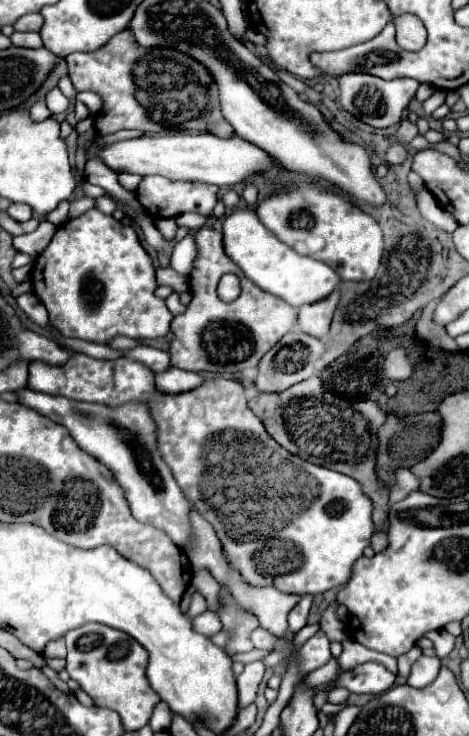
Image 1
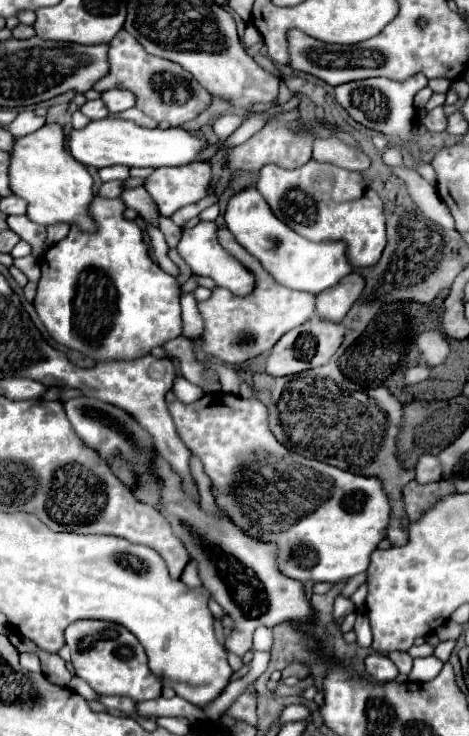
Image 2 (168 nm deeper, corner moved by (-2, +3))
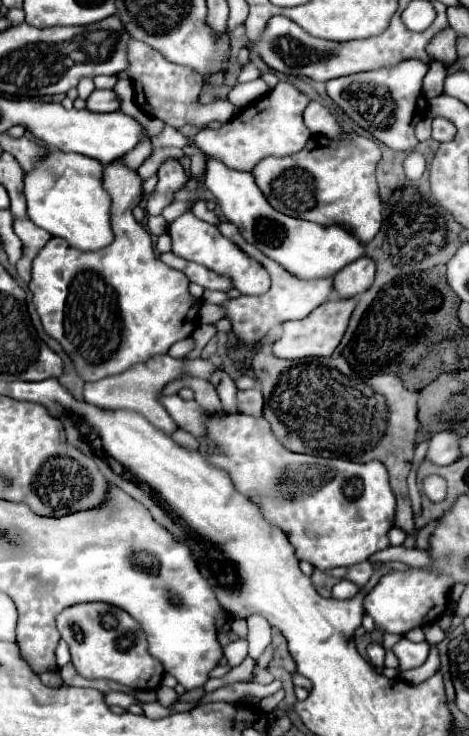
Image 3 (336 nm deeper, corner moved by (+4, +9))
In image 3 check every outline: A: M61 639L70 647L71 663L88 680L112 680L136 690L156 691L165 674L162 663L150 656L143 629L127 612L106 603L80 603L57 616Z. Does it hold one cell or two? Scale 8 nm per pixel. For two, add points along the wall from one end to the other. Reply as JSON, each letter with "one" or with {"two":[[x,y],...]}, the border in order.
{"A":"one"}

